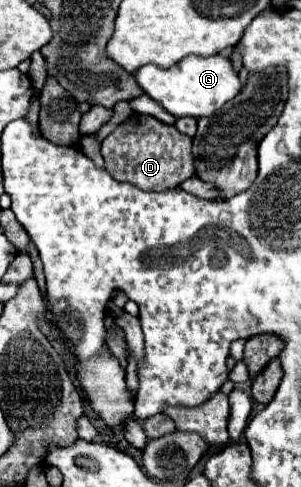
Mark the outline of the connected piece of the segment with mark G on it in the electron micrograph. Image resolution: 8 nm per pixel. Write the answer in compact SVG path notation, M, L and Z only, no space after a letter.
M224 53L212 57L188 55L188 59L182 59L180 63L176 63L176 67L168 69L144 65L136 71L136 81L146 95L158 101L174 117L194 117L194 119L212 115L226 101L234 99L242 89L238 73L234 71L230 57Z

